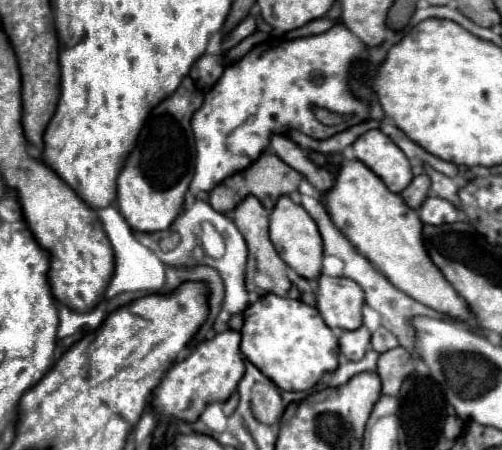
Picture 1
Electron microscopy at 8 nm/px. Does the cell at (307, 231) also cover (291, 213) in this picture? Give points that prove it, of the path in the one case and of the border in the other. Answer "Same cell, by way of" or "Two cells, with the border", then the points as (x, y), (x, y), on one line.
Same cell, by way of (299, 223)

